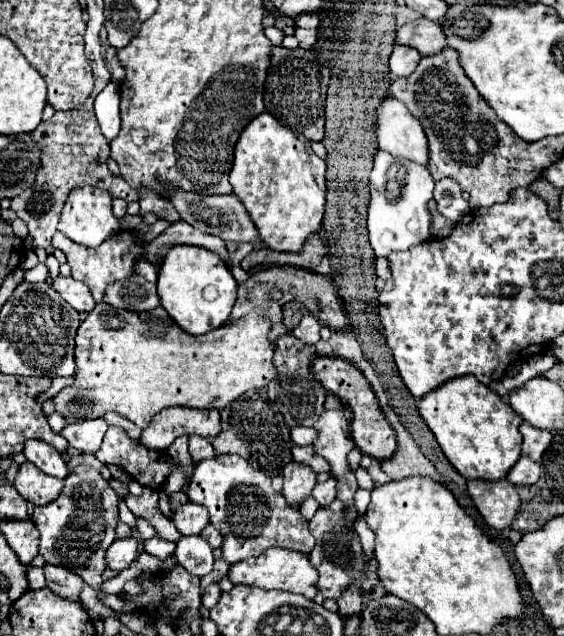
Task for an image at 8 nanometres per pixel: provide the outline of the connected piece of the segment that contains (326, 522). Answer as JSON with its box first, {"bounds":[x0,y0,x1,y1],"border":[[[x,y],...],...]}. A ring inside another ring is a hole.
{"bounds":[308,500,378,600],"border":[[[334,500],[332,504],[328,504],[328,508],[320,508],[314,514],[314,518],[308,522],[310,532],[316,538],[316,546],[308,558],[320,572],[320,580],[318,580],[320,594],[332,600],[338,600],[342,592],[356,582],[362,586],[362,594],[374,592],[374,586],[378,584],[378,568],[376,568],[378,562],[374,560],[374,556],[366,560],[366,554],[360,546],[360,538],[354,532],[350,532],[350,528],[346,528],[346,520],[342,520],[344,510],[346,506],[340,500]]]}

